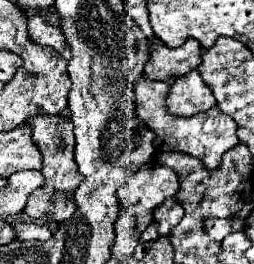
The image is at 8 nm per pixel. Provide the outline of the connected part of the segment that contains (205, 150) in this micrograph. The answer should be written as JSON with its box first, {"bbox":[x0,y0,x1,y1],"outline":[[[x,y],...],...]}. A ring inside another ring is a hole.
{"bbox":[134,77,238,169],"outline":[[[140,77],[136,81],[134,93],[136,93],[134,101],[136,101],[138,117],[154,131],[154,135],[156,135],[154,147],[156,147],[158,153],[162,153],[162,151],[188,153],[188,155],[194,155],[194,157],[202,159],[208,169],[214,169],[222,161],[222,155],[238,143],[234,119],[230,119],[230,115],[220,113],[218,107],[214,107],[214,109],[210,109],[206,113],[198,113],[194,117],[176,117],[167,110],[168,83],[148,81],[146,77]]]}

